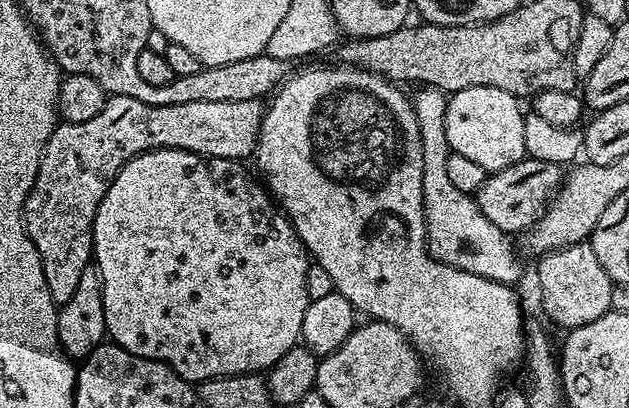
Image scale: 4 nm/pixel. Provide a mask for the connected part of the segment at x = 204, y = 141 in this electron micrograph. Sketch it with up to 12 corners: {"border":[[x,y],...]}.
{"border":[[108,96],[56,124],[23,204],[56,306],[97,207],[154,149],[250,158],[265,105]]}

